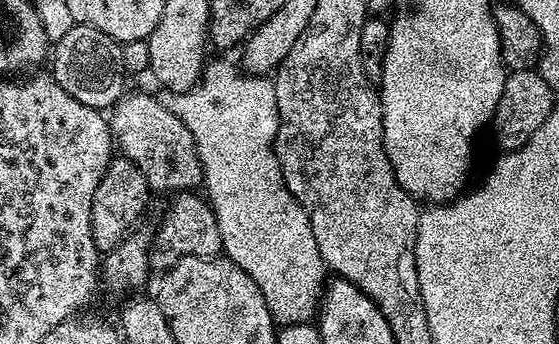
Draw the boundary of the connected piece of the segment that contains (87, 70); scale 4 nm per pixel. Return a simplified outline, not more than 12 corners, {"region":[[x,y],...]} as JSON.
{"region":[[76,23],[54,42],[50,76],[100,111],[124,96],[120,42]]}

